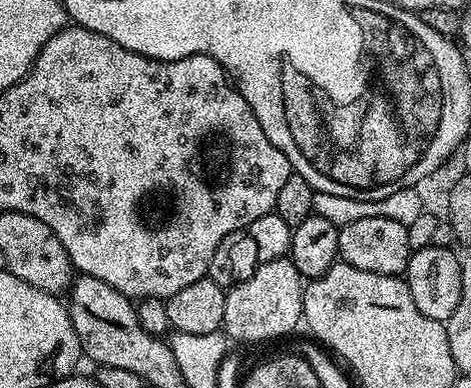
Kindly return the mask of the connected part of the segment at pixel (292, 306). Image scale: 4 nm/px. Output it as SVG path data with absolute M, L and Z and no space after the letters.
M285 257L260 263L254 269L254 277L250 281L242 281L237 287L229 287L226 291L226 313L224 314L223 332L229 340L241 339L244 343L260 343L263 339L276 339L279 335L288 335L302 323L304 314L305 280L301 279L298 269L291 258Z

